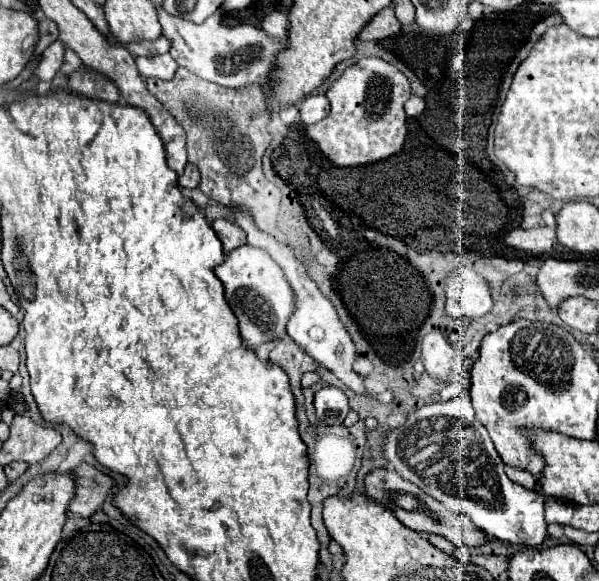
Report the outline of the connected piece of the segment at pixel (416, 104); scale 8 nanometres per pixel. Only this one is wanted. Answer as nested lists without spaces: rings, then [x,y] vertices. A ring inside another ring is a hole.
[[[411,94],[411,98],[405,102],[405,112],[407,112],[407,116],[415,118],[415,116],[419,116],[423,110],[425,110],[425,100],[423,100],[421,96],[417,96],[417,94]]]

